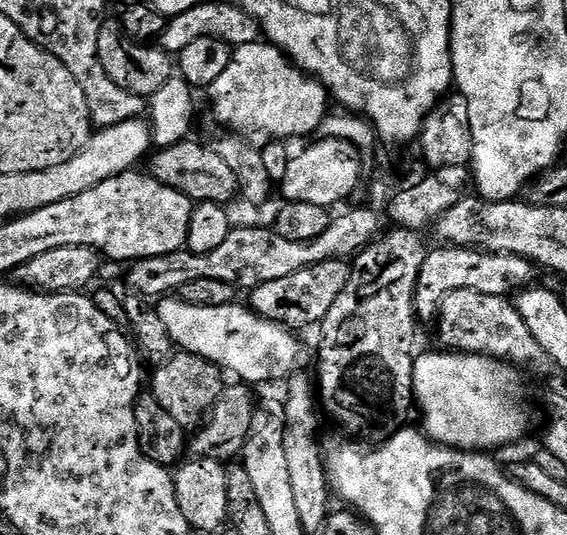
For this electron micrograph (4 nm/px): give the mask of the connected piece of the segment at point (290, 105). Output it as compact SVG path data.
M267 41L247 43L235 48L230 65L218 81L210 88L212 95L212 111L222 126L228 127L229 132L235 133L251 145L263 148L276 140L291 140L291 135L312 135L319 129L319 123L329 114L330 96L328 90L320 84L319 79L309 77L301 71L279 47L273 47Z

